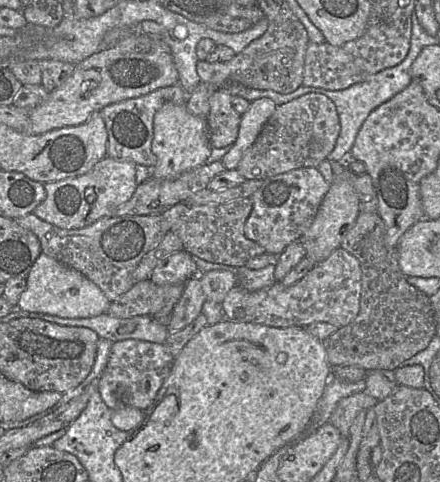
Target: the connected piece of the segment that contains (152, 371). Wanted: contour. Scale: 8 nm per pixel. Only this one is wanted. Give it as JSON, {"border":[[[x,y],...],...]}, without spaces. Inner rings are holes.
{"border":[[[137,339],[114,342],[107,365],[98,378],[97,391],[111,410],[135,407],[144,411],[153,403],[170,373],[174,359],[164,343],[157,344]]]}

